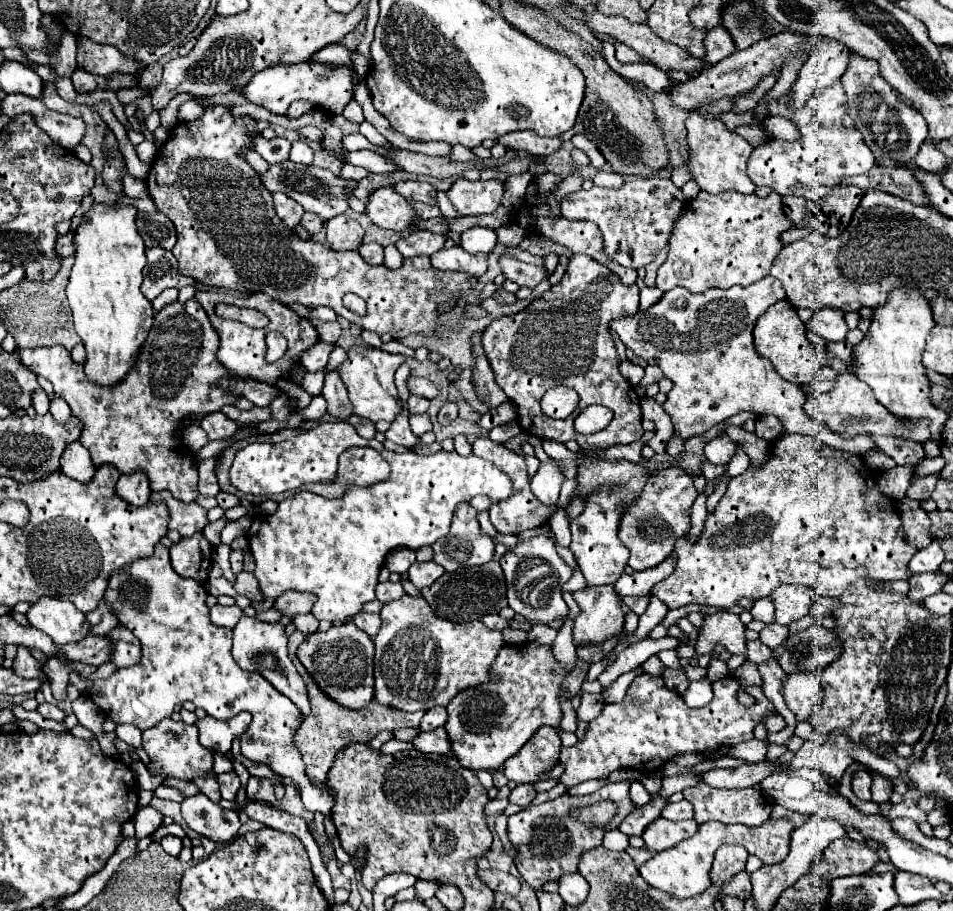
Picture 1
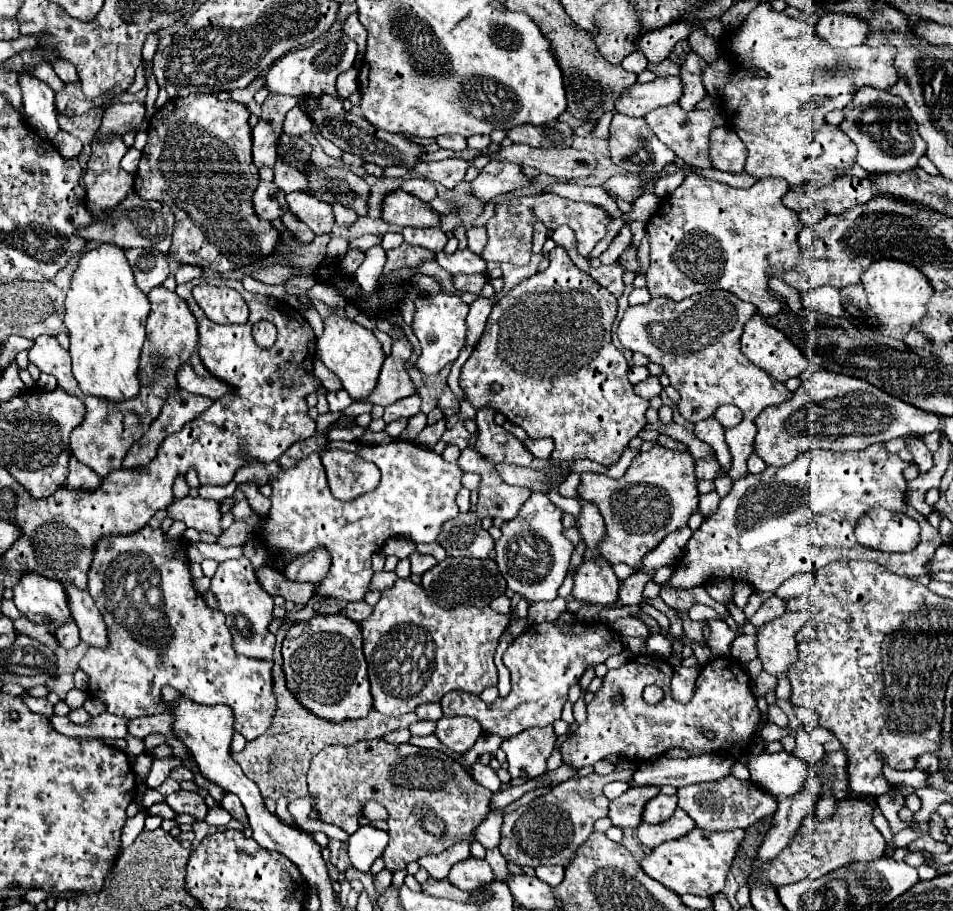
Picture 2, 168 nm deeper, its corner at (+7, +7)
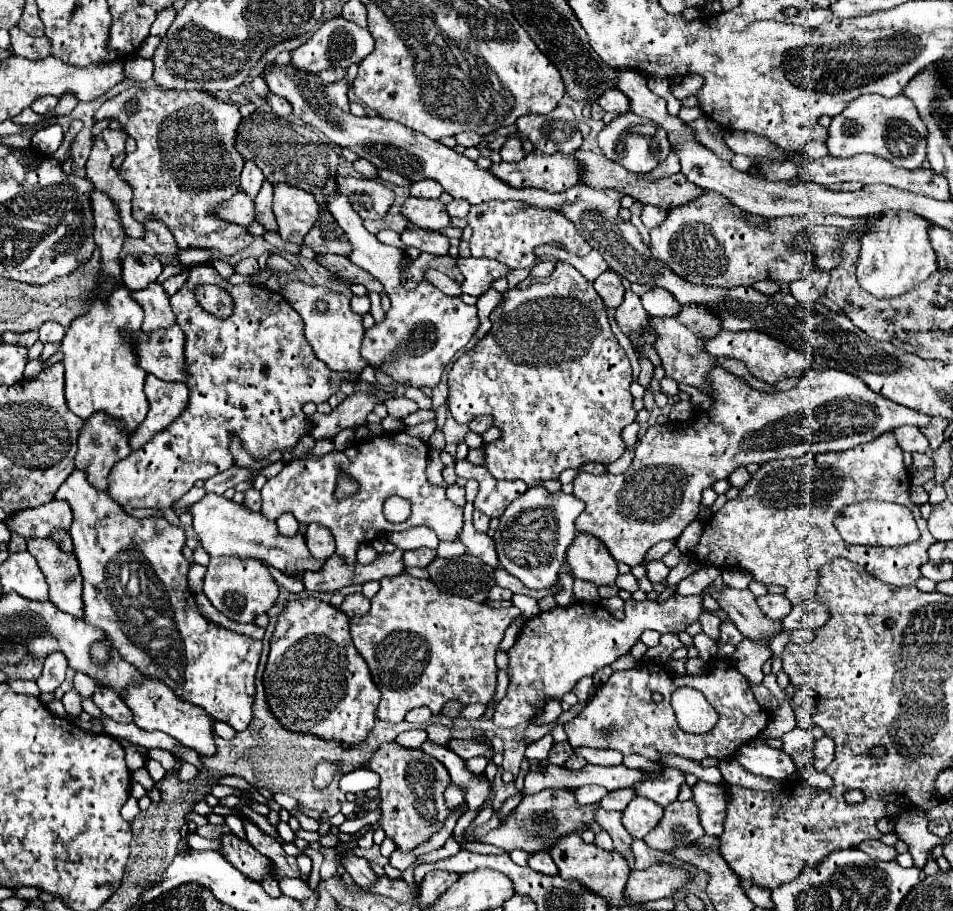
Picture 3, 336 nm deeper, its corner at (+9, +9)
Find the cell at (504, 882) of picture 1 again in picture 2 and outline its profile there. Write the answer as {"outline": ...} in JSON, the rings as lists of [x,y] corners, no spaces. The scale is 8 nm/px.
{"outline":[[[469,857],[469,859],[459,861],[451,867],[447,881],[453,883],[455,887],[459,887],[461,891],[473,891],[473,887],[479,887],[481,883],[483,885],[491,883],[493,873],[491,873],[491,867],[487,865],[487,861]]]}

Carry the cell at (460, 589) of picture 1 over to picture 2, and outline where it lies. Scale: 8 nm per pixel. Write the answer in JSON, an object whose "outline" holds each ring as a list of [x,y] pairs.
{"outline":[[[447,557],[445,561],[437,563],[431,571],[423,573],[423,589],[427,595],[445,609],[457,605],[475,605],[485,607],[493,599],[505,593],[505,579],[497,569],[493,559],[467,559],[467,557]]]}

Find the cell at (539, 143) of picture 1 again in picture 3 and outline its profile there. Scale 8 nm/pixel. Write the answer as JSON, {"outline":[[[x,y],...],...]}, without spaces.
{"outline":[[[557,107],[549,115],[525,115],[517,121],[517,133],[525,135],[537,151],[547,155],[569,155],[583,143],[571,107]]]}

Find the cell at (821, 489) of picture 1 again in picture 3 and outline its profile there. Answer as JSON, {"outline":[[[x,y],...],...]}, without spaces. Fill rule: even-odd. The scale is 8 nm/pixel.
{"outline":[[[883,433],[877,441],[845,453],[809,453],[799,459],[769,461],[747,481],[737,499],[727,501],[707,521],[701,539],[693,549],[693,559],[719,569],[743,569],[767,587],[783,585],[787,587],[787,599],[793,605],[801,605],[813,597],[817,571],[833,557],[851,559],[889,585],[915,585],[921,577],[921,565],[929,561],[927,549],[935,539],[919,513],[919,505],[911,503],[909,487],[903,451],[893,433]],[[865,499],[895,499],[895,503],[907,505],[921,531],[919,541],[897,549],[845,543],[835,527],[835,517],[845,505]]]}

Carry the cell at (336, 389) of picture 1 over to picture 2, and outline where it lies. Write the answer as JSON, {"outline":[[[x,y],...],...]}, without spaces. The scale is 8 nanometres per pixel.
{"outline":[[[343,389],[337,393],[327,393],[327,401],[329,401],[331,411],[343,411],[345,407],[349,407],[353,403],[353,399]]]}

